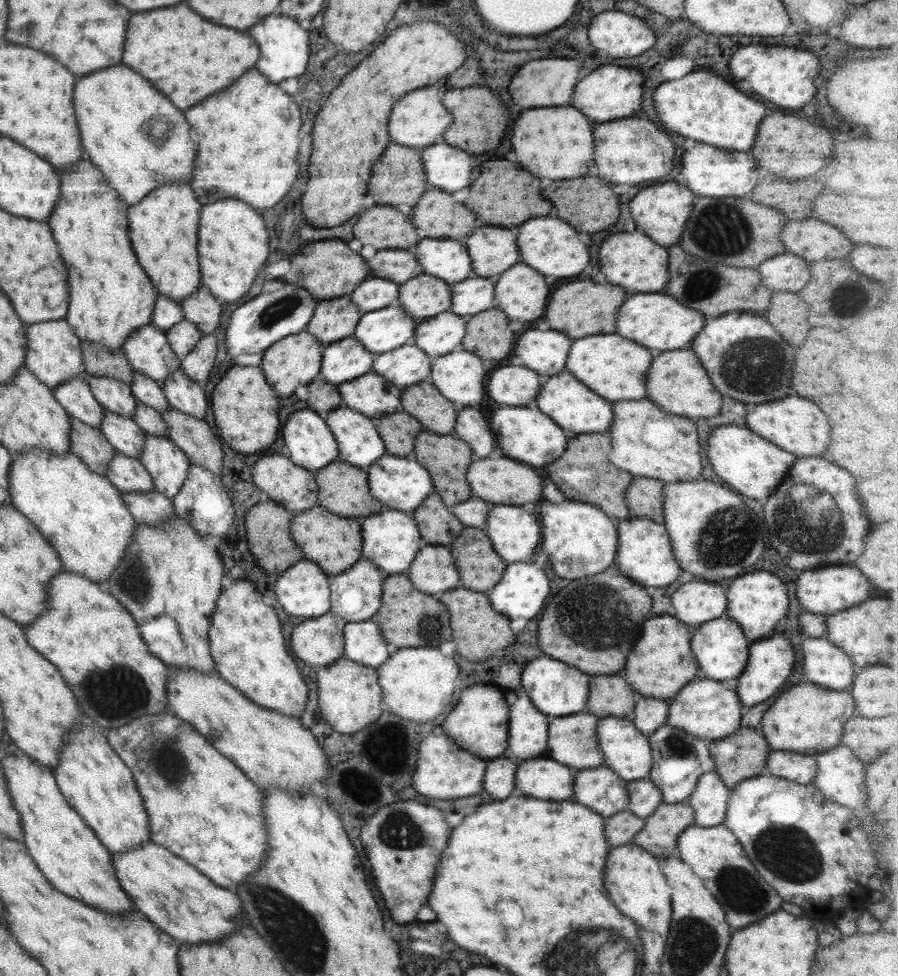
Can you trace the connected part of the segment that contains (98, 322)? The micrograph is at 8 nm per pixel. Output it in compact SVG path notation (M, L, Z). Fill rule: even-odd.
M87 157L71 163L66 169L57 171L57 175L59 198L47 218L47 224L51 228L59 256L67 266L69 308L64 319L80 341L88 340L109 350L121 349L120 346L130 332L150 322L153 302L157 296L149 278L137 264L127 238L127 222L125 222L127 206L121 202L119 194L107 186L107 180L101 176L99 169L87 160Z

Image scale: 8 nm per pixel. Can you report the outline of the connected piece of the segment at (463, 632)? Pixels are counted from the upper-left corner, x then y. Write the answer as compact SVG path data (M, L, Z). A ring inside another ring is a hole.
M463 588L443 592L439 602L445 606L449 612L449 628L451 628L451 640L455 644L455 652L463 656L469 662L479 662L487 660L493 656L497 648L503 648L515 640L515 636L509 630L507 618L499 616L497 612L491 610L487 598L479 592L469 592Z

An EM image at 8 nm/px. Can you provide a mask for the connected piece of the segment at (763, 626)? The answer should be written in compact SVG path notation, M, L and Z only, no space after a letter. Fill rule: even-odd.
M758 570L731 580L731 584L725 584L726 607L724 613L738 624L743 636L748 644L754 643L756 639L766 639L773 635L773 626L780 618L785 617L787 612L787 591L783 586L783 580L765 572Z

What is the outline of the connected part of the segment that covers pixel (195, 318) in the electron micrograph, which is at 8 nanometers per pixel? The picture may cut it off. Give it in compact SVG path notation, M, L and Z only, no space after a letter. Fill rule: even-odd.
M197 288L179 303L184 319L196 325L199 333L203 335L213 333L213 328L219 322L221 303L207 292L207 288Z

